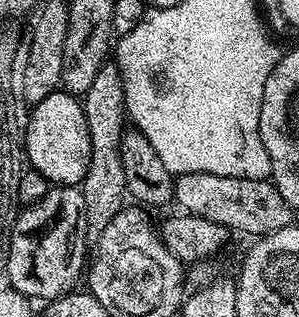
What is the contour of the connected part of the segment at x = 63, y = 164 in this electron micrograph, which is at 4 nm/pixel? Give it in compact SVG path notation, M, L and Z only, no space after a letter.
M56 91L47 95L37 105L32 106L33 114L25 125L25 153L29 156L28 164L39 175L43 175L54 186L77 187L87 175L89 166L89 152L91 151L91 139L87 131L87 119L85 118L85 106L74 94L64 91Z

